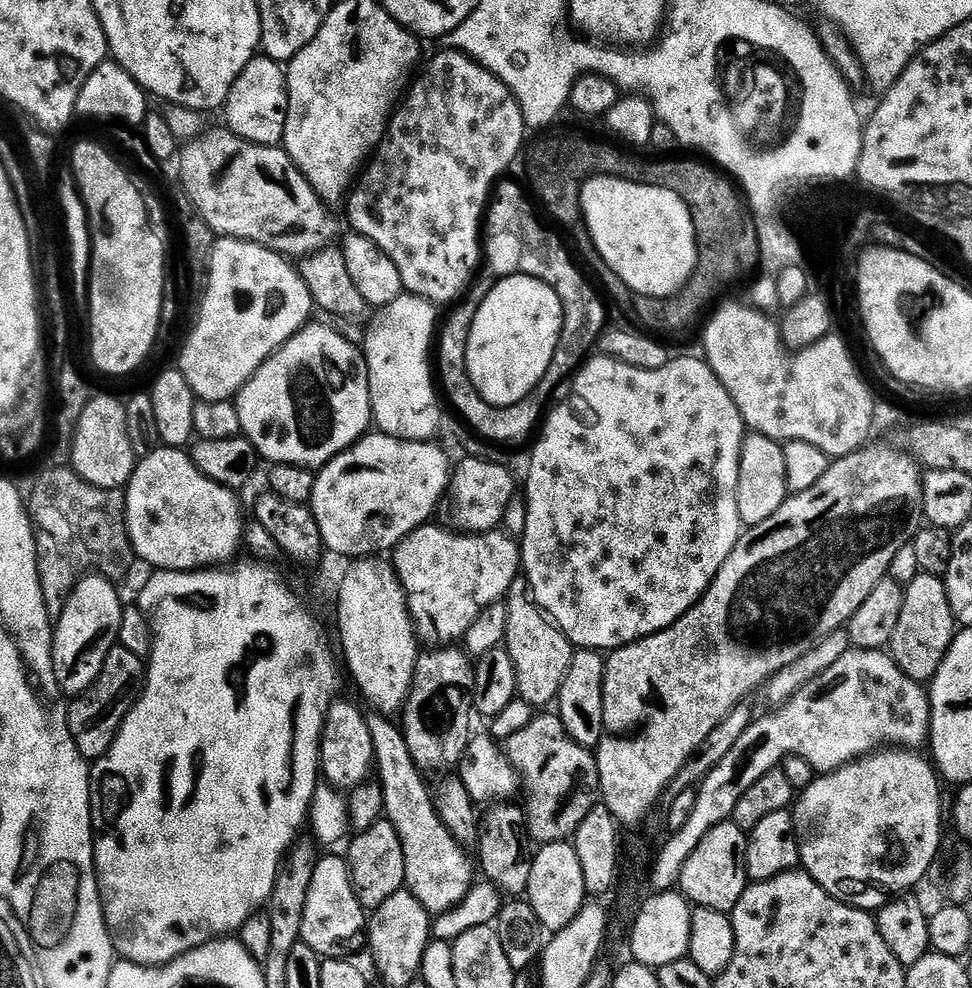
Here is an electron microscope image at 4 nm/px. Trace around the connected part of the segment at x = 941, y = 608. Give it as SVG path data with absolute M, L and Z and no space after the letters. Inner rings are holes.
M919 574L904 588L902 614L894 626L890 655L909 678L917 682L931 681L956 637L956 616L948 601L948 585L939 575Z

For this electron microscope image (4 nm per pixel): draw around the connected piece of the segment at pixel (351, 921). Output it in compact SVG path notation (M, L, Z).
M343 855L317 859L302 918L301 941L319 952L321 957L332 958L337 953L348 954L351 948L362 944L361 936L365 928L366 910L352 889L352 874L348 871L347 859Z

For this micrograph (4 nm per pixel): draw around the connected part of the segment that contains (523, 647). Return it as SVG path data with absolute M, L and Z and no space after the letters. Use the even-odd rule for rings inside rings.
M518 578L510 586L506 597L506 605L508 607L508 617L506 618L506 632L503 643L506 645L510 658L516 667L516 692L519 699L521 696L528 704L548 704L551 700L553 703L559 697L562 682L570 670L574 645L568 641L566 634L562 634L562 630L545 616L535 600L532 599L527 579Z

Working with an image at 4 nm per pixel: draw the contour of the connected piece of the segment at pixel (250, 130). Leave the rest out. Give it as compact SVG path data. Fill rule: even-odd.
M260 54L238 74L234 86L224 103L222 115L227 131L255 144L279 145L286 130L288 113L288 82L286 72L277 61Z

